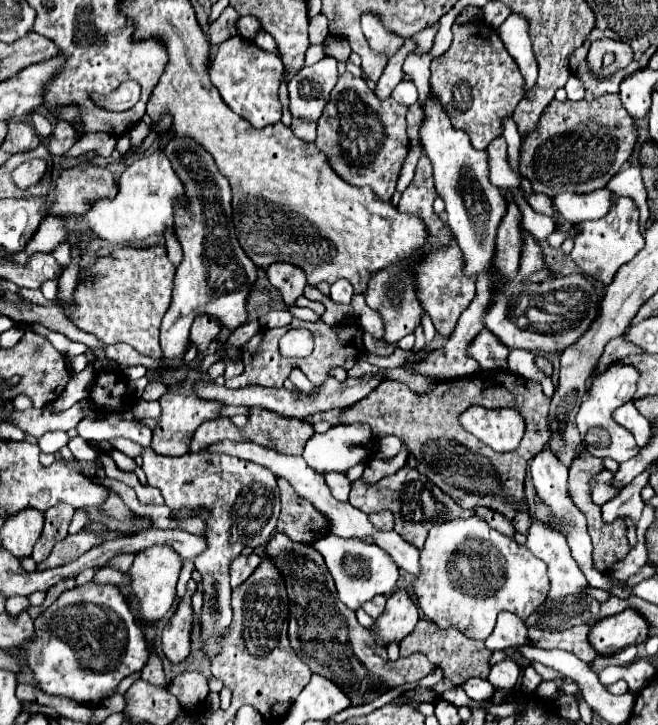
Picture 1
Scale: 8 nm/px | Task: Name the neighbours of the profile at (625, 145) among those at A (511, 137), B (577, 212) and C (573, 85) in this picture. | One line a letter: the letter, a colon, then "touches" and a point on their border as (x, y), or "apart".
A: touches (518, 153)
B: touches (577, 193)
C: touches (574, 100)

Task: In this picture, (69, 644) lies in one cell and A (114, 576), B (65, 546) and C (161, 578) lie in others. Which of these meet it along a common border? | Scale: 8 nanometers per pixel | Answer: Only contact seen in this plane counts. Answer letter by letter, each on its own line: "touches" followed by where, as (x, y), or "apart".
A: touches (105, 583)
B: apart
C: touches (123, 595)

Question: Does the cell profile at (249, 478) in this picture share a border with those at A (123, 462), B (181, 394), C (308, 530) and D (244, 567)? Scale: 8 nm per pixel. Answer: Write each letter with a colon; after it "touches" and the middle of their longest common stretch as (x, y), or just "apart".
A: touches (123, 452)
B: touches (167, 455)
C: touches (280, 502)
D: touches (229, 572)

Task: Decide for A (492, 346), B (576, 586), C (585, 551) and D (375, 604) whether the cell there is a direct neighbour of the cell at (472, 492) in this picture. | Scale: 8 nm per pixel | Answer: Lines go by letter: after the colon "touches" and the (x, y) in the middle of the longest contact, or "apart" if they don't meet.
A: touches (493, 370)
B: touches (529, 527)
C: touches (533, 457)
D: apart

